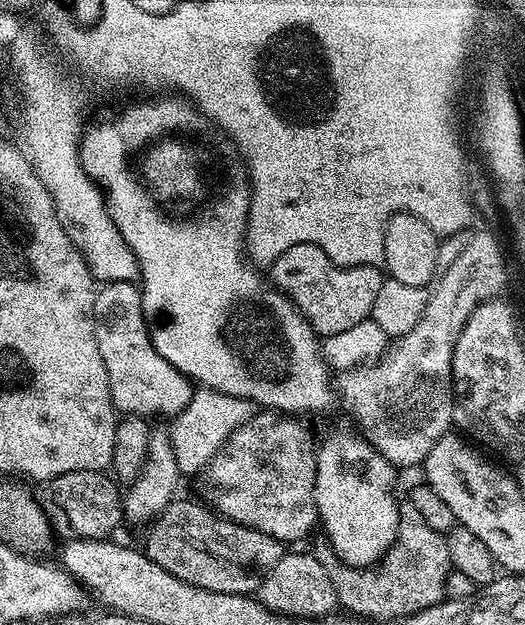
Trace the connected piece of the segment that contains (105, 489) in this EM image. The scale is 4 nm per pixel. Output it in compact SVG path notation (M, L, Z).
M73 470L73 474L61 474L46 481L41 503L56 533L68 528L70 535L80 540L105 540L118 524L124 523L123 496L118 487L106 471Z

